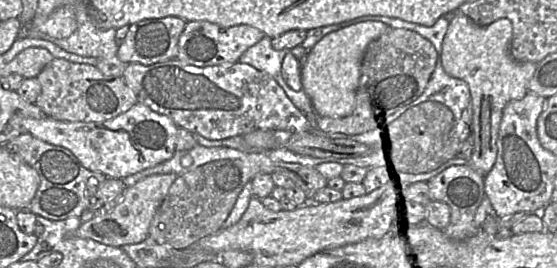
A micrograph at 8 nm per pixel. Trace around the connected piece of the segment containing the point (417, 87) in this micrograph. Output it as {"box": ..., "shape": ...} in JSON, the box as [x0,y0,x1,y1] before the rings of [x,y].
{"box":[312,29,439,138],"shape":[[[388,29],[365,50],[353,112],[339,118],[318,116],[312,131],[331,134],[333,138],[350,138],[381,128],[423,94],[438,60],[439,54],[428,39],[408,29]]]}

